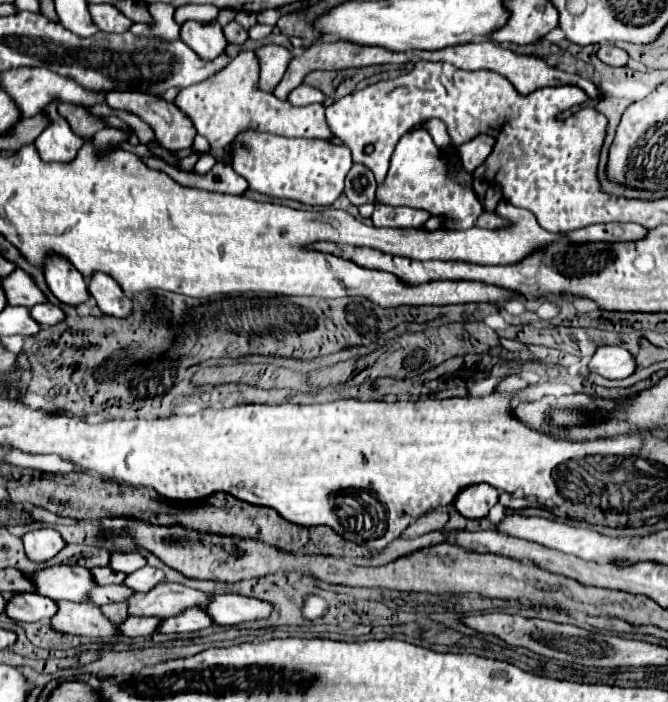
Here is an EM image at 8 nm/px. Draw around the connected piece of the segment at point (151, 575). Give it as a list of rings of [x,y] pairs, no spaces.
[[[144,566],[142,570],[136,570],[134,574],[126,576],[124,586],[130,586],[134,592],[148,592],[148,590],[152,590],[160,580],[164,580],[162,570],[152,568],[152,566]]]

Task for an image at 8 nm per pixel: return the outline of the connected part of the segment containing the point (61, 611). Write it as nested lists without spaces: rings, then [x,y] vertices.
[[[58,602],[58,612],[50,620],[50,628],[62,634],[108,638],[118,634],[116,626],[90,602]]]

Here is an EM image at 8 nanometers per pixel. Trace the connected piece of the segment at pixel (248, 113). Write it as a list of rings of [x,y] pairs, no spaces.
[[[240,52],[222,74],[200,82],[200,86],[190,86],[178,92],[174,98],[174,106],[190,118],[192,126],[200,136],[204,136],[213,151],[221,156],[228,144],[240,134],[242,128],[256,128],[260,132],[274,132],[280,136],[294,136],[294,138],[332,138],[332,132],[326,124],[324,106],[310,104],[310,106],[290,106],[290,102],[276,98],[274,94],[260,92],[256,88],[258,82],[258,62],[254,52]]]

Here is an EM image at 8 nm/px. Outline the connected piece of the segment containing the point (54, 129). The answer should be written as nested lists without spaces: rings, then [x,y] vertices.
[[[52,100],[44,106],[44,116],[48,118],[48,126],[44,132],[34,140],[34,146],[40,152],[44,162],[70,162],[76,158],[84,140],[76,136],[68,122],[58,114],[58,100]]]

